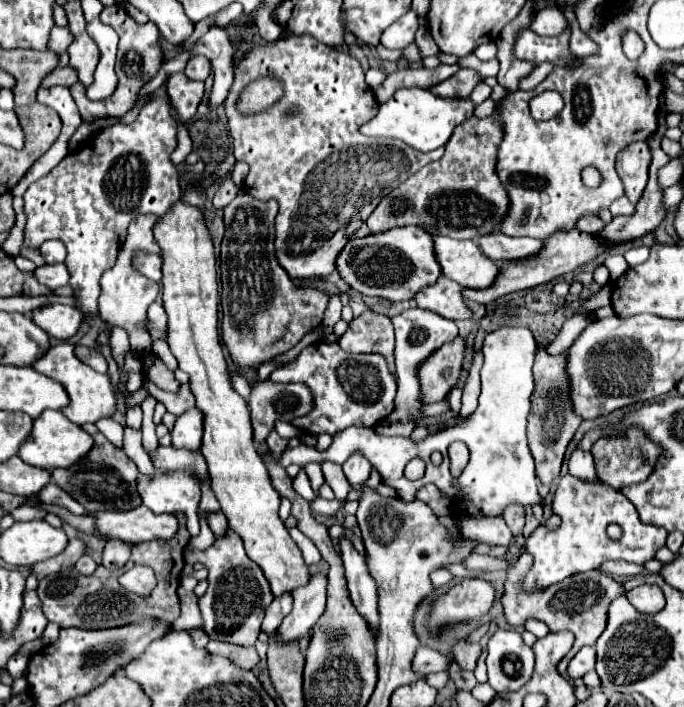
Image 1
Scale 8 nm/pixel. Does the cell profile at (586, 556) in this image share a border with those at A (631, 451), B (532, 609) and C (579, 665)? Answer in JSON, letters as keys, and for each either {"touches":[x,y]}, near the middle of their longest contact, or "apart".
{"A":{"touches":[609,486]},"B":{"touches":[551,583]},"C":"apart"}

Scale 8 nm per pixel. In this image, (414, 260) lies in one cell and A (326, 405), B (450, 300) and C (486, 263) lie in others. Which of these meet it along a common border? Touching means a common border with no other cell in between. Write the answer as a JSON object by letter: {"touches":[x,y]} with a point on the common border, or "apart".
{"A":"apart","B":{"touches":[426,287]},"C":{"touches":[436,255]}}

